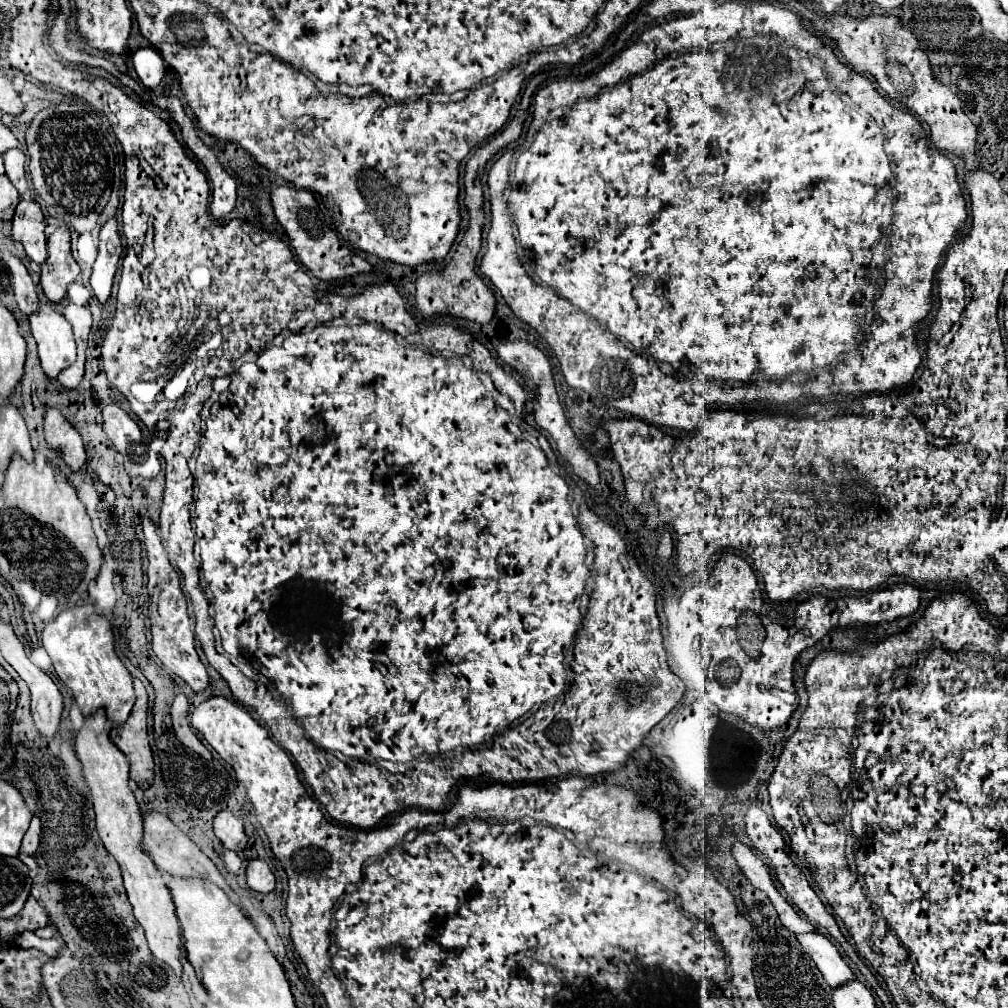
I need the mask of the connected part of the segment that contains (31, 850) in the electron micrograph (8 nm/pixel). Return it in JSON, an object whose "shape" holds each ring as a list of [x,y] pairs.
{"shape":[[[33,817],[31,827],[23,837],[23,845],[21,845],[21,851],[19,851],[21,855],[35,857],[35,853],[39,849],[39,833],[41,833],[41,821],[39,821],[39,817]]]}

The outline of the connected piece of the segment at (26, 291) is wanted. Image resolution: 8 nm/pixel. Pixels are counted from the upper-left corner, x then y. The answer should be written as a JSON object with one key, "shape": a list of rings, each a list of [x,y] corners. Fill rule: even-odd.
{"shape":[[[11,255],[7,259],[7,267],[11,269],[11,277],[13,277],[13,291],[15,291],[15,299],[17,299],[17,305],[21,309],[21,313],[25,315],[31,315],[35,309],[37,309],[37,293],[35,293],[35,287],[33,287],[33,281],[31,281],[31,275],[29,271],[25,269],[25,265],[21,263],[19,257]]]}

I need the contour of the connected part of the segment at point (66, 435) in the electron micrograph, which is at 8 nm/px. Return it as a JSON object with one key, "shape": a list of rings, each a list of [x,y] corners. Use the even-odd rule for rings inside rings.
{"shape":[[[49,407],[45,413],[45,437],[53,449],[61,451],[65,463],[73,471],[77,471],[85,463],[83,439],[57,407]]]}

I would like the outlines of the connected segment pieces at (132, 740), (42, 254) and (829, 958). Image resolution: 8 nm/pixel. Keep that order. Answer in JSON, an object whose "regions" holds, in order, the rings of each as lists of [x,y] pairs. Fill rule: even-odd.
{"regions":[[[[133,679],[135,685],[135,707],[125,723],[113,725],[111,741],[123,751],[129,761],[131,779],[139,785],[151,785],[153,781],[153,755],[147,741],[147,691],[139,679]]],[[[21,201],[13,215],[13,239],[21,241],[25,253],[35,263],[43,263],[47,259],[45,249],[45,219],[37,201]]],[[[799,933],[795,935],[797,941],[801,943],[803,951],[815,961],[817,969],[825,977],[825,981],[831,987],[837,987],[849,979],[853,979],[851,967],[845,963],[845,959],[839,955],[837,947],[821,933]]]]}

